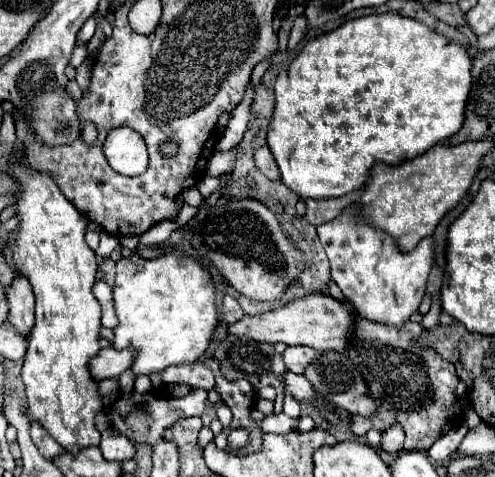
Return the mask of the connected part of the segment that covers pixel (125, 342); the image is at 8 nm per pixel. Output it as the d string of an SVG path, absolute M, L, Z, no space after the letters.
M167 252L151 260L133 254L117 262L113 300L119 318L113 348L137 350L131 366L135 376L197 360L209 348L219 324L213 278L199 258L183 252Z

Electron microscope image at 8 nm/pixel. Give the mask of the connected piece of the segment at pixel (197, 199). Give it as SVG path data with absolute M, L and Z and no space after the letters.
M193 186L193 188L187 188L185 192L181 192L183 194L183 200L189 204L189 206L195 206L195 208L199 208L201 204L203 204L203 196L201 196L201 192Z

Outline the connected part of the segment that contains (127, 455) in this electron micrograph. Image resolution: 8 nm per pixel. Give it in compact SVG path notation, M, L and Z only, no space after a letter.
M109 428L103 432L101 436L101 444L99 444L105 460L131 460L135 456L135 444L123 436L121 432L117 432L115 428Z

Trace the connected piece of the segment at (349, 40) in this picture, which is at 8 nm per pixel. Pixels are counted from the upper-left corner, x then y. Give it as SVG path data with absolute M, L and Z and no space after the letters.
M395 12L363 16L363 18L355 18L355 20L345 22L337 30L311 40L301 50L301 54L291 62L291 74L287 70L281 70L277 76L277 82L275 82L277 102L275 102L275 112L273 112L273 120L271 120L269 134L267 134L267 144L275 156L279 170L281 170L281 180L287 184L287 188L297 192L301 198L337 198L347 192L359 190L367 182L369 170L373 168L375 162L401 164L401 162L411 160L413 156L425 152L427 148L431 148L439 142L445 142L453 134L457 134L463 126L463 120L465 120L465 104L469 98L471 84L473 84L471 56L469 56L467 48L459 42L449 40L443 34L437 34L435 30L425 26L423 22L417 22L413 18L405 18Z

